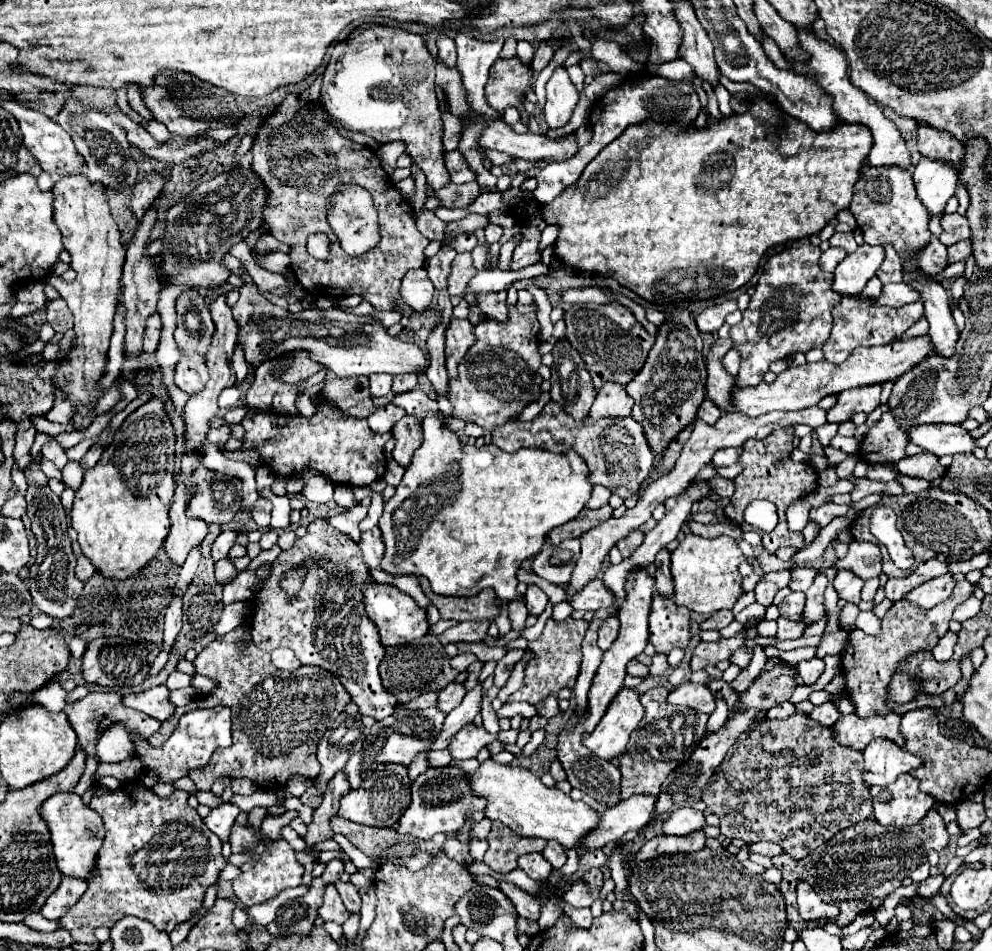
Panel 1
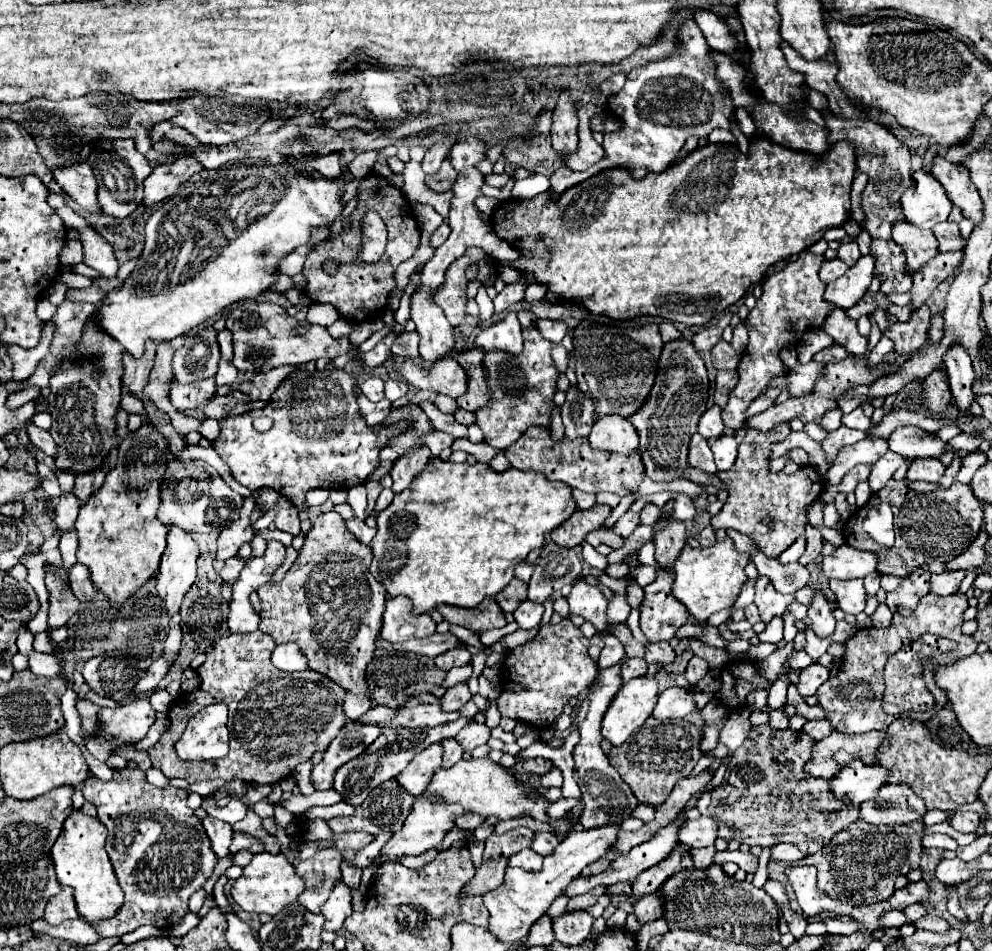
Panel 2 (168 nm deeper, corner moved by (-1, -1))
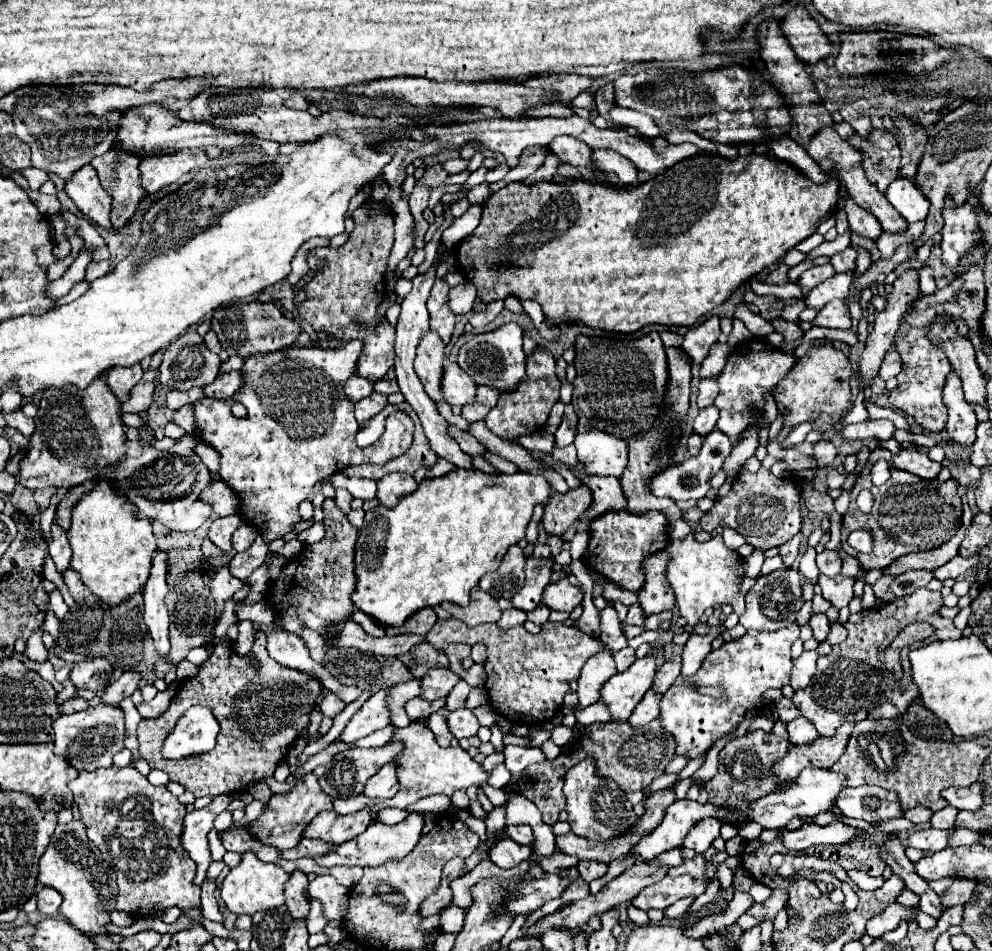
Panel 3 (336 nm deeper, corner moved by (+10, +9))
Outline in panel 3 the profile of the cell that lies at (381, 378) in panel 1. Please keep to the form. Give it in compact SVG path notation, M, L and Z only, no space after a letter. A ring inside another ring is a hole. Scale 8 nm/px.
M350 376L348 382L344 384L344 392L352 402L358 402L360 398L368 396L374 392L374 386L370 380L364 380L362 376Z

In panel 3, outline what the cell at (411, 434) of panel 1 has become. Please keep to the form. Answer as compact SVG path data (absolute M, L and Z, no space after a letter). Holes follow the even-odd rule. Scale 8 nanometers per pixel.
M392 472L392 474L386 474L382 480L378 480L378 494L376 498L380 500L382 506L396 506L398 498L404 496L404 494L410 494L416 490L416 480L414 476L408 476L408 474L400 474L400 472Z

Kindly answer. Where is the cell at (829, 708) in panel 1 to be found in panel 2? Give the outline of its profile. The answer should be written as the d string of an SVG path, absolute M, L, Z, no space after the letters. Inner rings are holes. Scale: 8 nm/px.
M817 720L817 722L805 722L805 726L801 728L801 732L805 732L807 736L811 736L813 740L823 740L833 730L831 730L831 724L827 720Z

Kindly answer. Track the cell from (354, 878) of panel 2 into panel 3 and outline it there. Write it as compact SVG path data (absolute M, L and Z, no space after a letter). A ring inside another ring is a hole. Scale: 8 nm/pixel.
M420 812L408 814L408 818L404 818L402 822L394 824L394 826L384 826L384 824L372 822L366 828L366 832L356 836L356 840L348 840L344 844L336 846L332 852L316 858L316 862L320 866L332 868L332 866L378 866L388 860L402 860L418 844L420 836L422 836L422 828L424 828L424 816Z

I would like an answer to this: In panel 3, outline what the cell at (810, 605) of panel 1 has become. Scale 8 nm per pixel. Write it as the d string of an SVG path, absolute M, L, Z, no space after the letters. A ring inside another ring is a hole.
M816 612L816 614L811 615L809 625L812 628L814 638L818 642L824 642L824 638L826 638L826 634L828 634L828 630L830 630L828 616Z

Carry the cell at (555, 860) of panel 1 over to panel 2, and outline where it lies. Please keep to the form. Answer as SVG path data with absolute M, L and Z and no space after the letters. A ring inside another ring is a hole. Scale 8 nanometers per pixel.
M535 832L533 834L533 840L531 840L531 848L541 854L541 856L547 856L551 854L551 850L559 844L559 838L555 834L549 834L549 832Z

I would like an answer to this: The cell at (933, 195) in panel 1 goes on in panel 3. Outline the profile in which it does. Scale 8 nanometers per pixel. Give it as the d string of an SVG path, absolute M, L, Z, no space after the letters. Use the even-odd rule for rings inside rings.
M910 178L892 180L886 190L886 198L910 224L926 220L928 216L930 210L928 198L924 196L924 192L920 192L920 188L916 188L914 180Z

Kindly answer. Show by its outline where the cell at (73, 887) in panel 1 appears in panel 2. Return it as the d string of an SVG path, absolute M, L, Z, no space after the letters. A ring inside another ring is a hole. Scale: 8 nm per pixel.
M63 888L55 898L51 898L51 902L47 904L45 916L43 916L49 924L61 924L63 920L71 920L71 918L79 918L77 910L75 910L75 902L71 898L71 888Z

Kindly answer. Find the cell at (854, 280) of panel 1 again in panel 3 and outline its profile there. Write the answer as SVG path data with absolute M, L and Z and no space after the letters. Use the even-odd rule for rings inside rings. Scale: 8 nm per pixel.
M840 272L840 274L834 274L832 278L820 282L818 286L814 286L806 298L806 304L810 308L822 308L824 304L828 304L830 300L834 298L840 298L844 300L848 296L848 290L850 290L850 284L852 284L852 272Z

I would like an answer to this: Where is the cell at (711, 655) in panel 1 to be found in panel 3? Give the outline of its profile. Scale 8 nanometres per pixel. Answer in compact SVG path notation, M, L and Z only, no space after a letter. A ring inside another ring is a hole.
M674 656L674 658L666 660L662 664L662 668L654 676L654 688L664 694L676 682L676 678L680 676L680 666L682 666L682 658L680 656Z

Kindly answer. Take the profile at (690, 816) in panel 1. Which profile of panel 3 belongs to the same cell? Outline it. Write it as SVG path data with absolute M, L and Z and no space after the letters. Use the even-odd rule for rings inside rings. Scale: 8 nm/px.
M700 820L692 832L684 838L684 848L690 848L694 852L706 852L712 846L712 840L720 834L720 822L718 820Z

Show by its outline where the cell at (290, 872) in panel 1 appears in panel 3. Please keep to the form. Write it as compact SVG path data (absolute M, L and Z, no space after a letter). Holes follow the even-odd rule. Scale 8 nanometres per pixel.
M244 852L242 860L236 868L230 868L228 876L222 880L220 896L226 902L228 910L234 914L256 914L262 910L276 908L284 904L284 882L288 880L288 872L284 872L280 866L262 862L254 852Z

